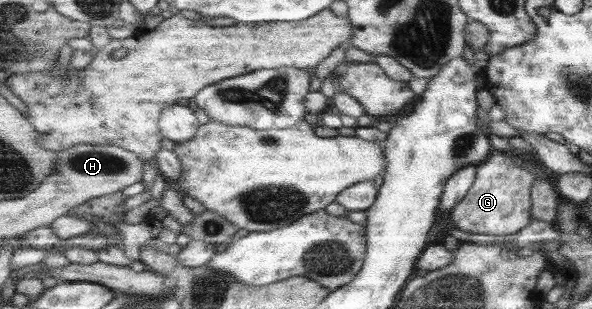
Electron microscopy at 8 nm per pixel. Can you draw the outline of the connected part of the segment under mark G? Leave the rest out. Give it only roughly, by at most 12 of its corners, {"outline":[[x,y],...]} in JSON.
{"outline":[[492,149],[450,210],[454,229],[510,235],[531,222],[536,174]]}

